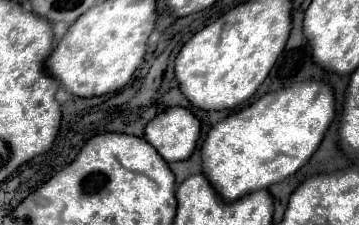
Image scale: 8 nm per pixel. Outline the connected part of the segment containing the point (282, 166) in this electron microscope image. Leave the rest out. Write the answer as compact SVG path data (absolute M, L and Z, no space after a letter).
M304 79L280 91L266 93L254 103L228 115L208 131L206 143L202 145L204 175L208 177L212 187L220 193L220 197L224 197L224 201L234 201L246 193L270 187L272 183L278 183L288 175L292 175L310 159L310 155L322 143L334 117L336 117L336 95L332 85L328 85L326 81Z

